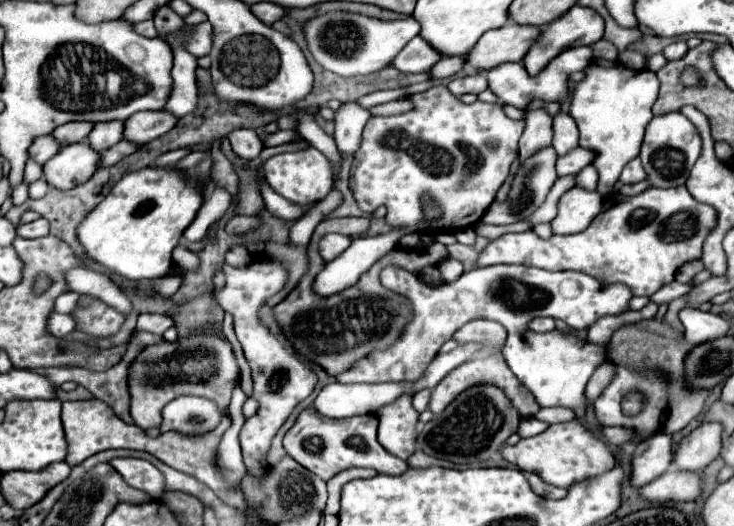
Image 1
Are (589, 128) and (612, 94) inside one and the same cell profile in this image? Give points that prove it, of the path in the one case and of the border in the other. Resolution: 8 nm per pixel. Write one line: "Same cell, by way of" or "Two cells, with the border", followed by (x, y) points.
Same cell, by way of (606, 111)

